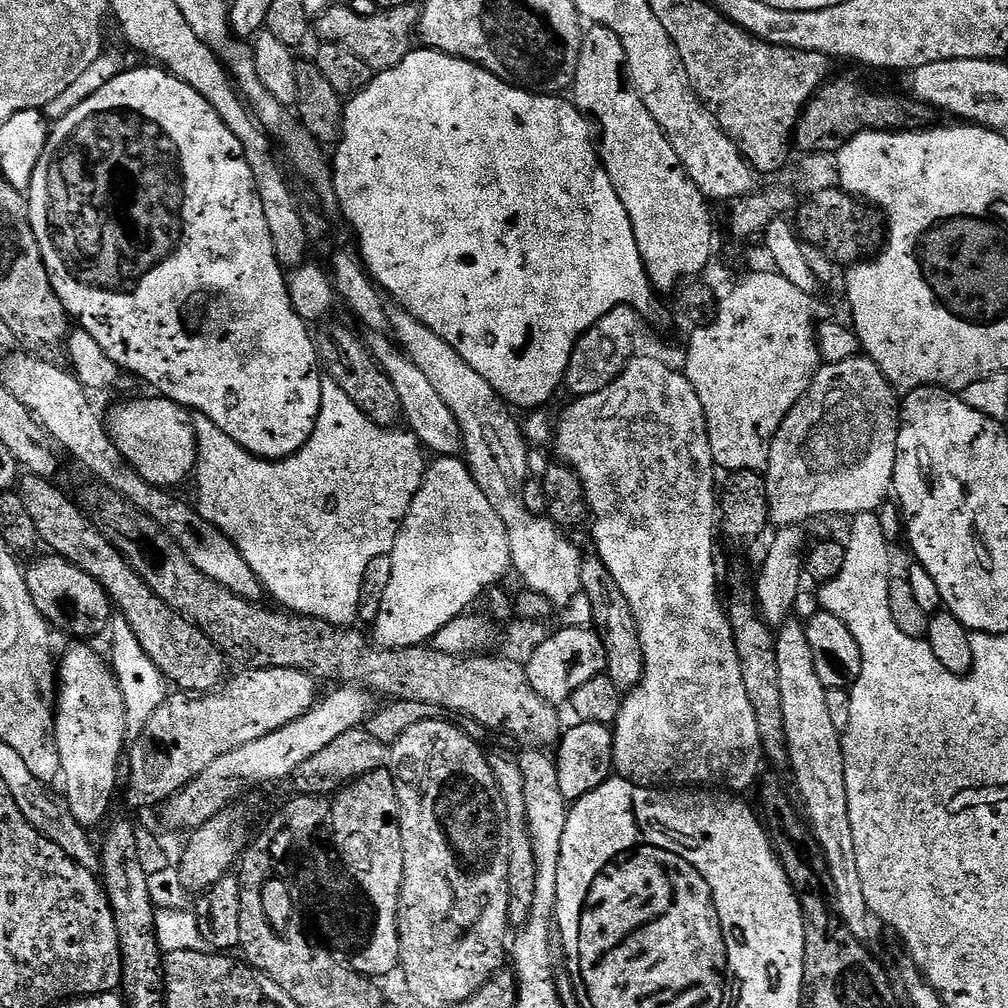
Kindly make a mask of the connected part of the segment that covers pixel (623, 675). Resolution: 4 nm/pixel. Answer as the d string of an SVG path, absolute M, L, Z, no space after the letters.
M592 554L581 562L581 586L587 598L590 598L593 618L591 627L602 638L602 646L606 646L606 675L614 686L618 686L621 694L627 694L638 686L638 682L644 673L644 655L642 654L642 642L638 634L638 626L634 614L630 610L630 602L626 602L626 594L618 590L618 582L606 570L600 557Z

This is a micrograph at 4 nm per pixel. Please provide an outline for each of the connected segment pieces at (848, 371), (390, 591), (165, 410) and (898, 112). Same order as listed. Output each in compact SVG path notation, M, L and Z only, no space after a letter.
M867 355L852 356L846 362L834 362L824 364L817 370L816 376L812 379L812 384L808 387L808 392L794 405L790 414L782 422L782 426L776 431L776 437L772 439L770 454L768 455L768 466L764 476L764 485L768 491L768 514L771 523L776 526L800 526L803 520L808 520L811 516L848 516L855 518L862 512L876 512L884 504L884 499L892 492L892 479L896 469L896 447L898 446L898 434L900 433L900 404L898 403L898 393L889 384L882 374L882 370Z
M436 458L427 465L424 481L410 502L404 524L392 547L393 570L382 595L377 620L370 626L370 636L377 648L415 648L429 643L456 616L465 615L476 599L483 597L513 567L510 541L502 518L490 506L474 482L467 463L460 458Z
M155 398L156 400L129 399L132 408L126 407L124 402L117 403L112 411L116 413L116 420L120 420L120 444L117 450L128 452L136 464L140 464L136 474L144 475L146 484L152 480L160 480L157 488L172 490L175 484L193 475L196 467L196 429L192 426L189 413L172 400Z
M836 80L825 83L811 100L804 106L800 119L794 129L795 147L800 147L804 154L836 152L840 145L845 144L859 132L869 130L912 130L917 127L916 120L928 120L934 116L933 109L927 104L913 102L911 99L903 100L900 96L883 96L880 92L871 92L852 80Z

